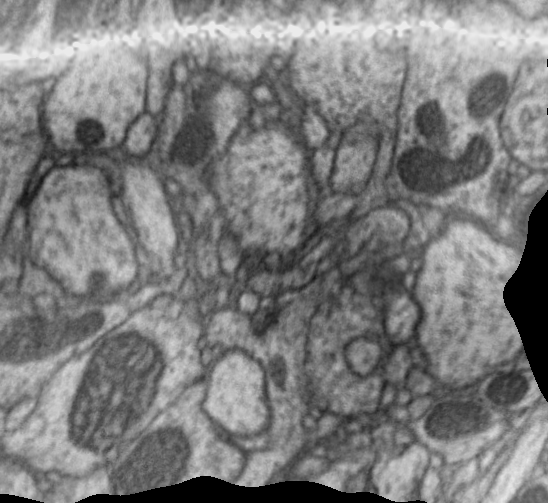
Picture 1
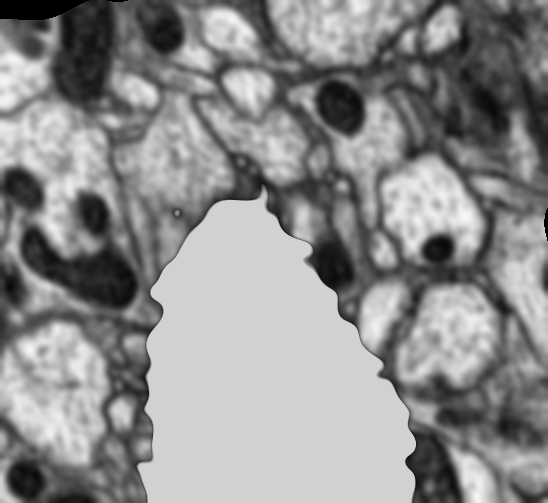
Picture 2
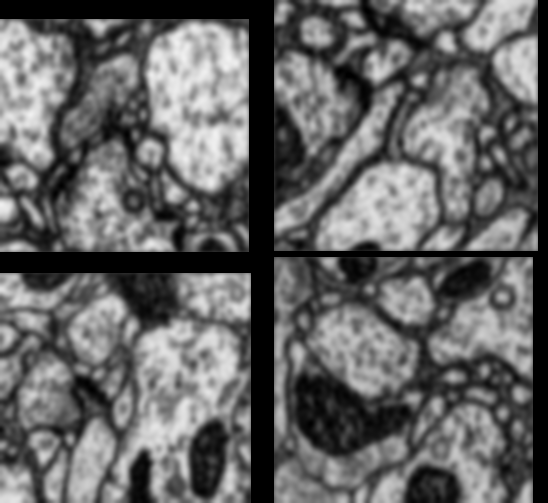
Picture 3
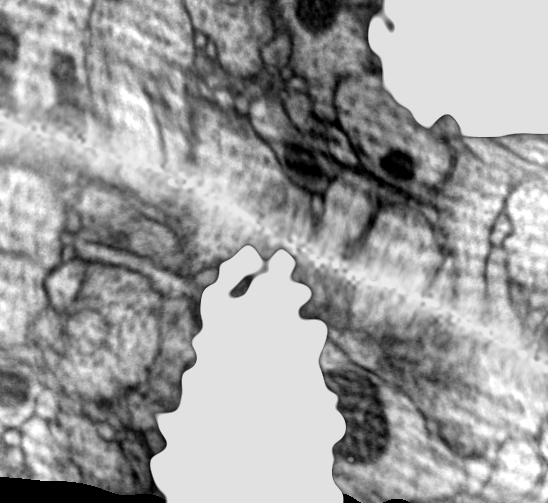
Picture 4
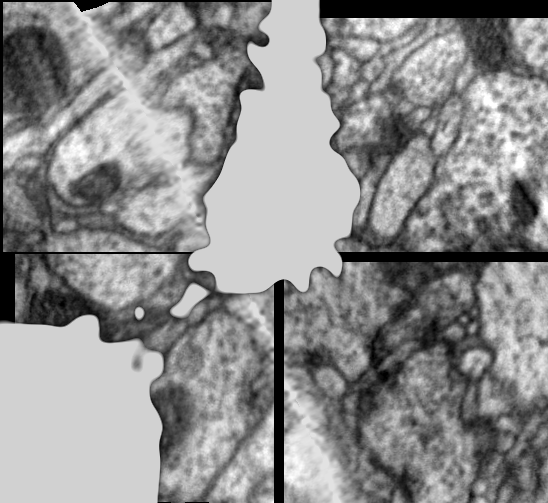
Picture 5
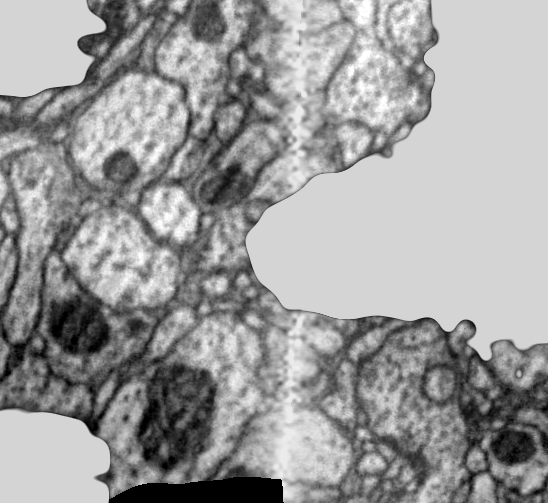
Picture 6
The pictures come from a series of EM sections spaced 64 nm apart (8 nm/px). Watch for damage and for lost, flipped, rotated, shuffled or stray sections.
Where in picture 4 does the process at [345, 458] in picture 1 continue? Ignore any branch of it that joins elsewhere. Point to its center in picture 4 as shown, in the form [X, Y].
[103, 466]

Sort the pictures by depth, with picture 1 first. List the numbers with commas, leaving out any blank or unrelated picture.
1, 2, 4, 6, 3, 5

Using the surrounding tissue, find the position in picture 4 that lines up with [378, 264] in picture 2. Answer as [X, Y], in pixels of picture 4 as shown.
[340, 162]

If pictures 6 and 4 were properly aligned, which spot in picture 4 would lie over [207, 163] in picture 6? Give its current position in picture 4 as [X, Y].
[318, 143]

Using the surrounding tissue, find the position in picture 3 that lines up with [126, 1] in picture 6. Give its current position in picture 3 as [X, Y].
[354, 81]

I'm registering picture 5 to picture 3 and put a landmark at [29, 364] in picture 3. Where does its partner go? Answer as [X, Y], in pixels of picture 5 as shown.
[358, 93]

